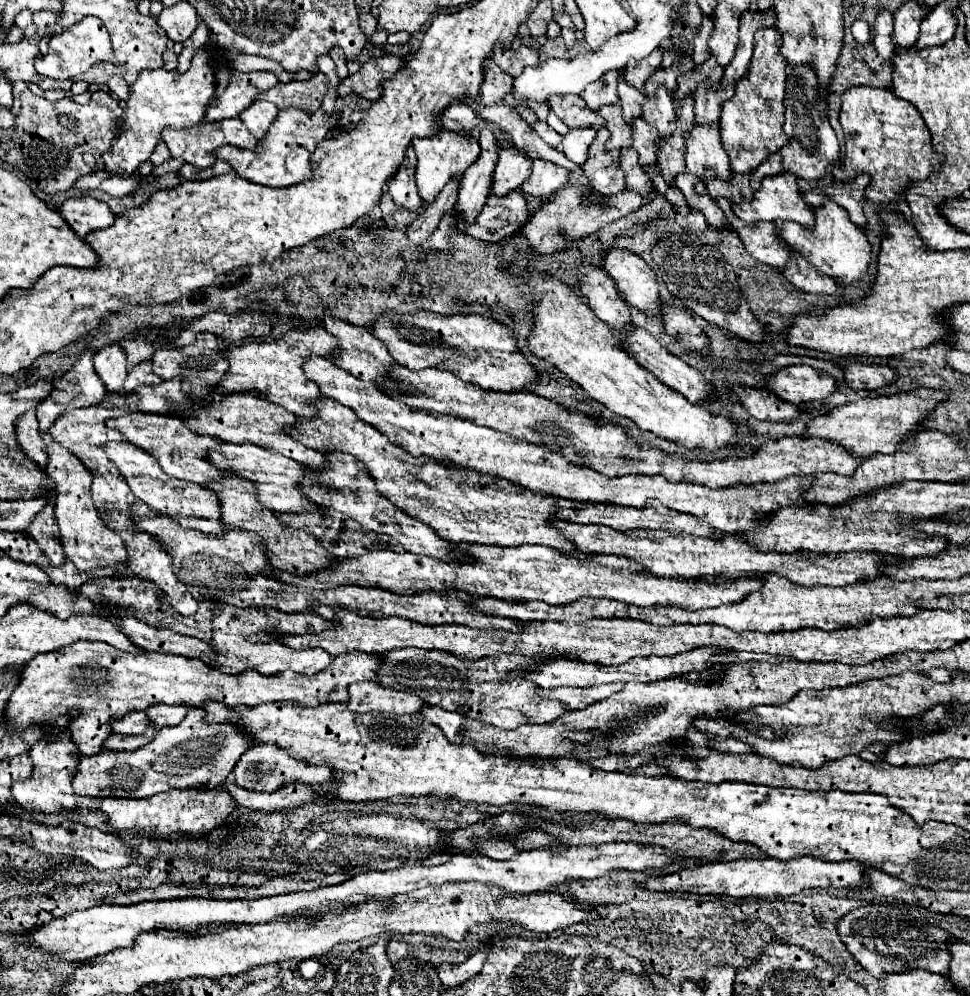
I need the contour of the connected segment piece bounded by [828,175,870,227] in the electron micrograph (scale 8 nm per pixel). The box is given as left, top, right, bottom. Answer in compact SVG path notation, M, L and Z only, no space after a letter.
M858 175L852 179L852 183L842 183L834 193L828 193L832 201L836 201L840 207L844 207L850 215L850 221L858 227L866 225L866 217L862 211L862 203L866 201L864 189L870 183L868 175Z

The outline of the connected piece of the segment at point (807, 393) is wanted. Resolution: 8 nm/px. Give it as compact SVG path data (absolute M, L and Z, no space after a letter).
M792 365L770 375L768 387L780 399L800 405L800 403L826 399L838 389L838 383L828 373L816 371L808 365Z

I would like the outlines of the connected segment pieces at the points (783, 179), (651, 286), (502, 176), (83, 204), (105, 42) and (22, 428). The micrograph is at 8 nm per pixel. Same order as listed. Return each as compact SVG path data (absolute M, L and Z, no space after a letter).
M782 171L774 177L764 177L760 183L760 189L754 191L750 201L742 201L742 203L732 203L732 211L742 219L742 221L776 221L776 219L784 219L784 221L796 221L804 227L812 227L814 225L814 215L810 211L810 207L806 205L806 201L800 195L800 189L796 185L796 175L792 175L790 171Z
M612 247L604 253L604 271L614 279L626 303L644 313L660 317L662 303L658 281L654 279L654 271L640 255L628 249Z
M506 147L500 151L500 159L494 171L494 185L492 193L494 195L506 195L510 191L516 191L524 179L532 173L532 161L528 155L522 155L518 147Z
M70 197L58 207L64 221L78 237L86 237L90 231L110 227L114 223L114 215L104 201L94 197Z
M86 17L68 31L50 37L48 43L48 53L42 59L34 61L34 69L50 79L64 81L64 79L76 79L78 75L86 73L94 63L98 61L112 61L112 45L110 45L110 35L106 27L100 23L96 17Z
M28 411L28 415L24 415L20 423L16 423L16 439L20 439L20 451L24 451L28 459L40 463L40 467L48 463L48 455L44 455L44 441L40 439L34 411Z

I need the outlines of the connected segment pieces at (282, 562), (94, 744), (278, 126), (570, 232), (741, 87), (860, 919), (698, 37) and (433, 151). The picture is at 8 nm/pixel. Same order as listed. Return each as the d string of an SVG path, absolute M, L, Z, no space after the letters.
M232 477L232 479L222 479L216 483L204 483L204 489L210 489L216 493L218 503L222 507L222 517L220 521L226 523L232 529L242 529L242 531L254 531L262 537L262 545L266 545L266 557L270 561L270 565L274 569L280 571L290 571L294 575L304 575L304 573L314 573L326 569L330 563L334 563L334 557L330 557L324 547L320 547L316 543L316 539L312 535L308 535L306 531L298 531L298 529L290 529L282 523L278 523L278 519L272 515L270 509L264 509L256 503L256 489L254 483L240 479L240 477Z
M76 641L68 647L62 647L60 651L50 651L44 655L36 655L22 673L20 685L12 693L12 699L8 703L8 725L12 729L22 731L30 723L40 723L46 727L46 723L54 721L60 715L68 715L68 711L78 709L78 717L72 719L68 731L72 733L74 743L80 747L82 755L96 755L102 751L104 739L110 735L110 721L126 715L132 709L146 709L156 703L166 705L188 705L188 707L200 707L206 699L224 701L230 707L236 705L262 705L262 703L274 703L274 701L296 701L304 703L308 707L316 707L322 703L346 703L352 711L386 711L386 713L414 713L422 709L422 699L414 693L406 691L394 691L390 687L380 687L372 679L376 677L376 671L380 669L380 659L376 655L366 655L360 651L350 651L344 655L338 655L332 661L332 667L316 673L316 675L300 675L294 671L282 671L276 675L260 675L256 671L244 671L240 675L226 675L220 669L206 665L202 659L188 659L180 655L164 655L164 653L124 653L120 649L114 649L108 643L92 643L92 641Z
M286 107L278 113L276 121L270 125L264 139L258 141L258 147L254 151L244 151L238 147L224 145L218 149L218 159L230 163L240 177L250 179L254 183L268 187L290 187L312 177L310 155L314 153L316 145L326 139L328 131L336 125L336 121L338 115L326 113L324 109L308 113L296 107Z
M566 185L562 191L558 191L548 203L544 203L536 213L534 217L522 227L522 233L530 239L530 249L540 253L540 255L552 255L556 251L562 251L566 247L564 239L562 239L562 231L570 237L570 239L582 239L586 235L592 235L596 233L600 227L606 227L608 223L640 209L642 205L646 205L650 199L656 197L656 191L652 191L648 197L642 197L634 191L620 191L620 195L612 195L612 197L606 197L608 199L608 207L588 207L588 203L584 203L584 193L582 191L576 191L576 187L572 185Z
M762 27L756 33L754 41L754 55L748 63L746 75L736 83L734 97L722 103L722 115L720 115L720 135L722 135L722 145L730 157L732 171L736 173L750 173L754 167L758 167L770 153L776 153L782 145L788 143L786 133L782 131L784 125L784 85L786 85L786 61L778 51L780 47L780 33L774 27Z
M912 903L864 905L840 919L838 935L856 961L874 977L884 973L904 973L910 969L948 975L950 951L946 945L952 941L952 935L946 929L936 927L932 921L926 921L922 915L926 915L926 911Z
M704 15L704 17L702 17L702 25L700 25L698 31L694 33L694 53L692 53L694 65L702 65L702 63L708 59L708 55L710 55L708 39L710 39L712 27L714 27L712 19L708 19L708 17Z
M438 131L436 135L430 135L428 139L412 139L412 145L416 149L418 167L416 167L416 183L418 191L424 203L432 203L436 195L444 189L444 185L454 177L462 177L462 173L478 159L480 155L480 143L476 137L468 133L456 133L456 131Z

